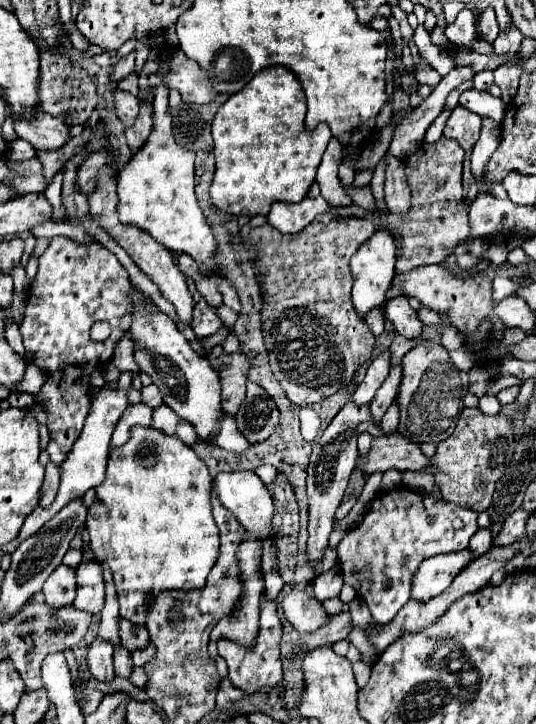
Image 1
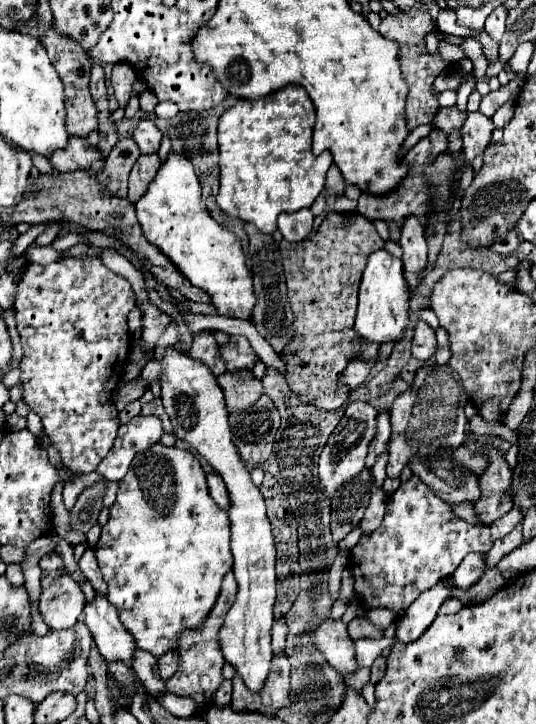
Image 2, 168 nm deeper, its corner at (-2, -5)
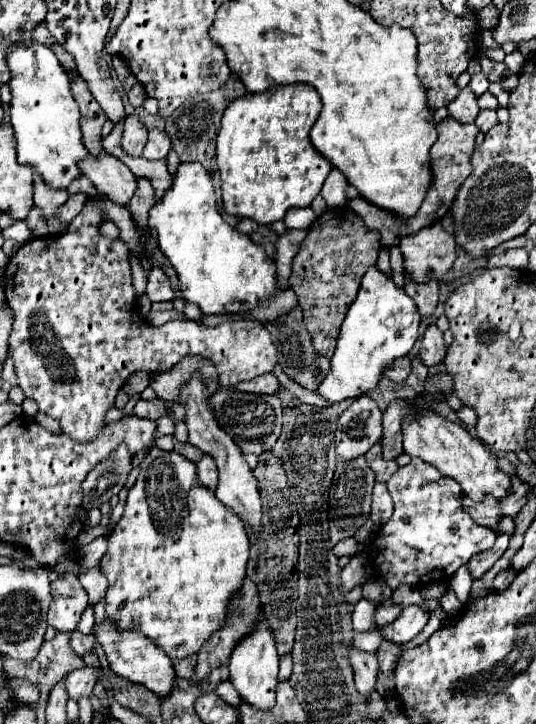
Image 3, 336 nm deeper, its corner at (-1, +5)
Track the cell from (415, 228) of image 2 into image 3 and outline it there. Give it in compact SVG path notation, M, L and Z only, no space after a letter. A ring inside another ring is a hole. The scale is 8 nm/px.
M406 278L404 292L414 300L420 316L432 316L436 304L438 304L438 282L430 280L426 284L416 284Z

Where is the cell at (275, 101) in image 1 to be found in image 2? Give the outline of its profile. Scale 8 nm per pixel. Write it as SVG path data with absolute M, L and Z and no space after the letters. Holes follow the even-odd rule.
M283 86L259 100L239 100L233 108L225 110L219 118L219 170L221 188L217 194L217 206L255 224L261 232L271 234L277 230L277 216L281 212L297 212L309 208L323 190L323 180L333 162L331 152L325 150L319 156L311 152L311 130L315 124L315 108L303 86Z

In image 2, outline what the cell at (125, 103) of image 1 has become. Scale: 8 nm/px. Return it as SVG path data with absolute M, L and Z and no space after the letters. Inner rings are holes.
M147 118L139 120L137 128L133 132L133 140L137 142L137 146L139 146L141 152L157 152L161 136L163 134L159 132L159 128L151 120L147 120Z

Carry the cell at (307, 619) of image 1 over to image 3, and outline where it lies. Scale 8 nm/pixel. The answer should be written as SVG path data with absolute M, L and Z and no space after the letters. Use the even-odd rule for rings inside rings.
M352 648L350 650L350 662L354 668L358 692L364 696L364 700L370 700L370 694L376 690L376 676L378 676L376 654Z

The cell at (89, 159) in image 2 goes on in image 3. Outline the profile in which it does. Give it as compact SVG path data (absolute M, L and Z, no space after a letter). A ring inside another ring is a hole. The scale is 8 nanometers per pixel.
M102 152L98 158L90 154L82 162L82 172L96 184L100 196L106 196L120 206L128 206L138 188L138 180L128 166L106 152Z

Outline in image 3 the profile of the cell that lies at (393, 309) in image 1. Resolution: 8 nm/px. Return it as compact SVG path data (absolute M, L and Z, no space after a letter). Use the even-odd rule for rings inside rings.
M428 326L424 338L422 338L422 346L420 346L420 360L424 362L424 366L436 366L446 358L446 344L442 338L442 332L438 330L438 326Z

